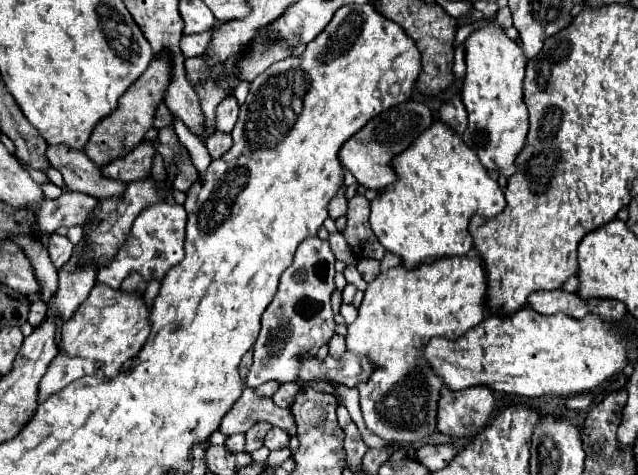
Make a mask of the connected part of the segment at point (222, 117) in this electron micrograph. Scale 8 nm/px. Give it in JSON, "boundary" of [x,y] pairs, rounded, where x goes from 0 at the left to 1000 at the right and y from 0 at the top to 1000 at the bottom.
{"boundary":[[[357,200],[339,229],[339,272],[361,280],[373,255],[373,238],[376,238],[376,221],[370,204]]]}

